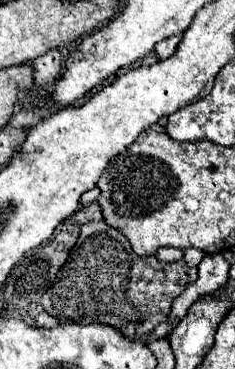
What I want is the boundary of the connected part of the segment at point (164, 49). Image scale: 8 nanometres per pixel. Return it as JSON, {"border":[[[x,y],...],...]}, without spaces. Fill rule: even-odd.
{"border":[[[174,34],[172,38],[166,38],[164,42],[158,42],[158,44],[156,44],[156,56],[158,56],[158,60],[164,60],[164,58],[172,56],[180,40],[182,40],[182,34],[178,34],[178,36]]]}

